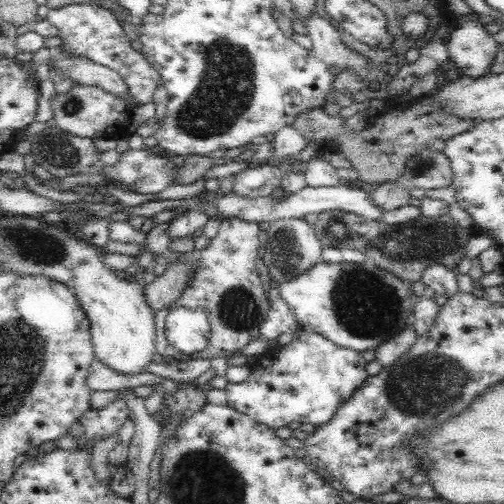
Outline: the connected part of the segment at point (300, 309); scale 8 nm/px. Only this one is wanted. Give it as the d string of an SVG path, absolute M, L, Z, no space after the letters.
M373 260L365 263L332 264L323 261L308 268L304 274L292 277L278 286L281 299L289 306L301 326L321 334L336 346L362 352L379 347L399 335L406 325L414 322L413 304L417 297L410 286L388 270L382 270Z

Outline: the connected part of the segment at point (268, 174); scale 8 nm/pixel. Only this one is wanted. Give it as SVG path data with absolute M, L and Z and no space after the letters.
M268 164L249 167L235 174L233 194L239 198L264 198L271 196L272 192L282 182L282 172L276 166Z

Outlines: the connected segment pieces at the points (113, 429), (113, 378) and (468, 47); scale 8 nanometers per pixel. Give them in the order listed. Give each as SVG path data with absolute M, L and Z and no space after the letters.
M117 398L102 410L84 412L79 423L84 427L86 438L97 441L118 433L124 421L129 418L129 411L126 399Z
M94 357L86 377L86 385L91 392L94 391L120 391L130 390L136 386L150 386L162 384L163 378L155 374L142 372L137 375L124 375L106 366Z
M455 17L447 36L446 46L449 57L462 70L464 77L479 77L489 74L487 70L498 52L498 43L484 29L484 25L468 17L459 23Z

